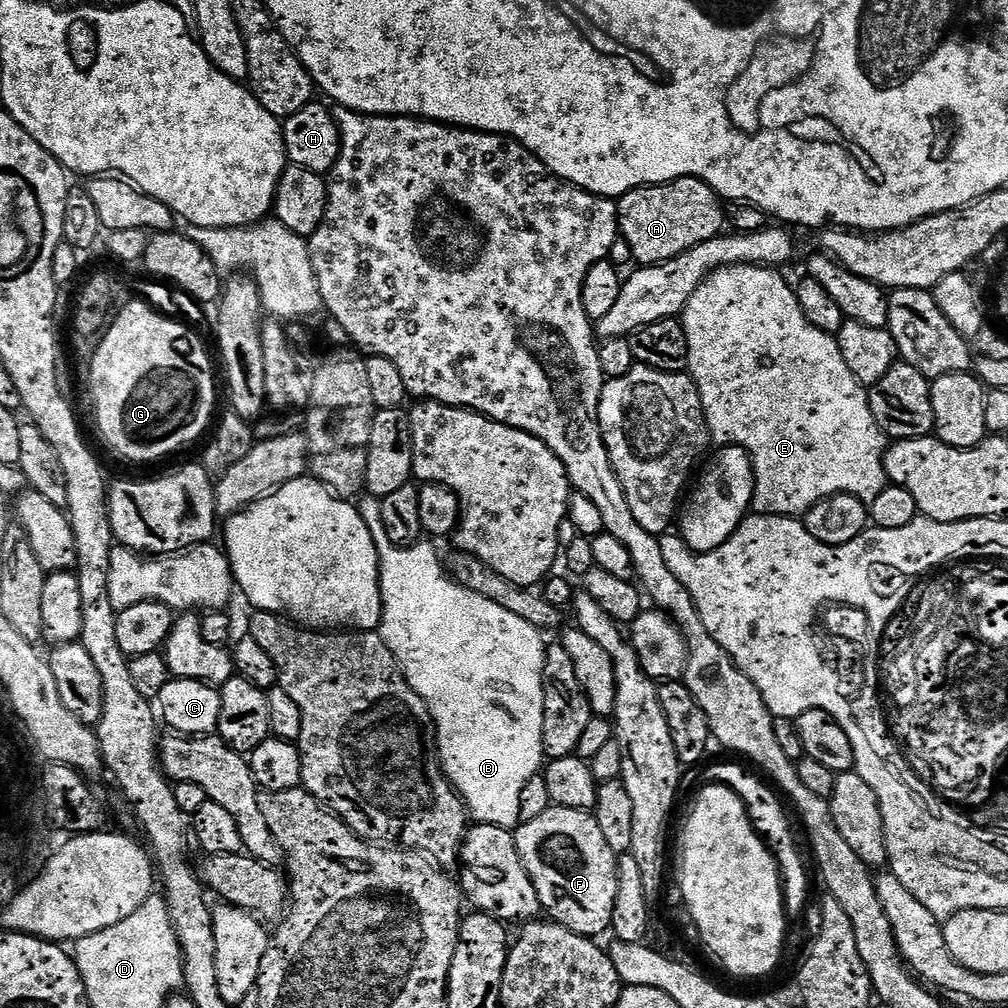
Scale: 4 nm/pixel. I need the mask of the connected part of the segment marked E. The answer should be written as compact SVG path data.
M734 264L714 270L690 294L690 302L682 313L682 323L686 330L688 343L687 375L692 377L698 394L702 398L704 417L713 441L720 446L735 446L744 448L752 458L752 472L756 476L756 489L752 495L751 511L762 516L791 516L803 517L819 500L828 496L836 496L839 492L857 496L859 500L870 502L889 483L888 475L884 472L884 454L886 437L878 426L874 414L870 410L868 388L861 384L858 378L846 366L846 358L842 358L839 339L833 333L818 330L802 314L802 306L798 306L795 287L784 281L783 271L763 264Z

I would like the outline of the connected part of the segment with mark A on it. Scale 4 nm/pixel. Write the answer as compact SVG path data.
M693 176L635 188L618 200L618 232L640 266L667 264L678 254L721 235L723 228L720 227L725 224L721 197L710 185Z

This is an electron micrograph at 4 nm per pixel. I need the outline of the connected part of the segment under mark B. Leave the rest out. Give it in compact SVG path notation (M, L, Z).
M364 498L364 501L359 501L358 507L362 518L366 522L366 526L370 526L372 537L376 543L376 549L380 555L380 593L382 594L382 602L384 609L382 610L382 618L380 619L379 634L386 642L386 646L390 650L390 654L396 656L396 661L400 663L400 673L406 678L408 685L417 692L422 698L422 702L426 702L428 713L432 716L432 723L436 726L436 747L440 758L440 765L444 768L444 774L448 777L452 787L460 793L465 805L470 813L471 819L478 824L493 824L499 828L506 828L509 830L515 829L521 823L520 818L520 799L522 798L522 790L526 786L526 782L530 782L530 778L534 778L541 771L542 765L545 763L546 757L544 754L544 653L546 651L546 640L543 640L541 629L536 628L530 622L526 622L526 618L518 618L518 614L510 614L510 610L506 610L502 606L498 606L498 602L490 602L490 598L482 598L482 594L474 594L470 590L466 590L462 585L456 583L451 576L448 575L445 565L442 563L442 556L435 552L427 542L421 542L411 546L401 546L392 544L388 541L386 530L382 526L380 519L382 518L382 510L380 509L380 500L376 498Z

